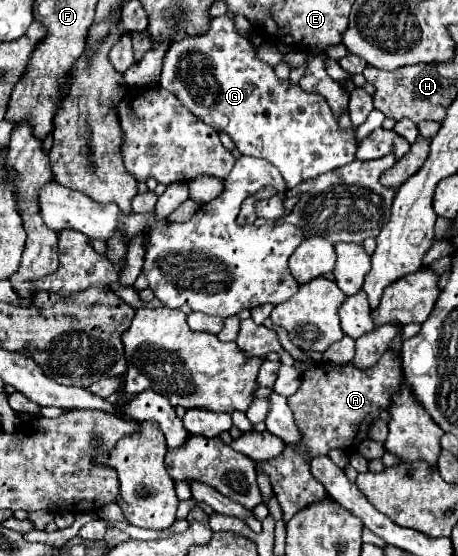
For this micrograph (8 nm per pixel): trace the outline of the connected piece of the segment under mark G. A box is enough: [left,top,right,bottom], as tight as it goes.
[159,16,359,188]

